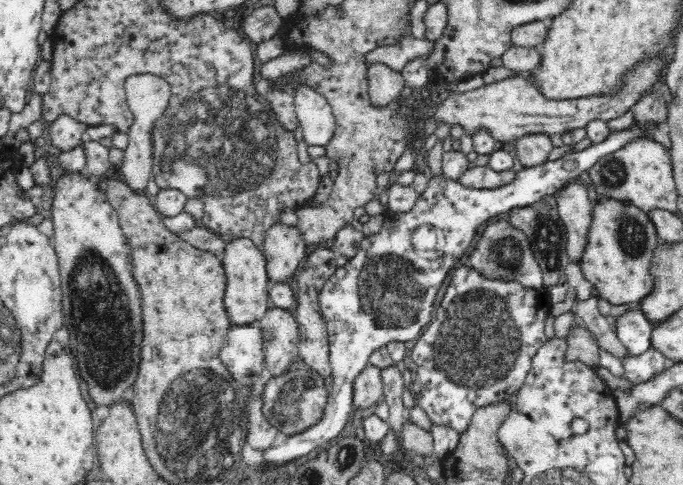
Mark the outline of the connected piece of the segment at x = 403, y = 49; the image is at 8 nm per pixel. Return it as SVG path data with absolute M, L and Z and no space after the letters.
M404 34L398 44L381 46L366 54L366 64L381 63L393 71L400 71L408 62L416 58L427 59L434 52L435 43L428 39L414 38L411 34Z

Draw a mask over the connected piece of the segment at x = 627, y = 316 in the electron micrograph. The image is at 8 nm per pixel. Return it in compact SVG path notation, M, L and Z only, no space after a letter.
M632 308L624 312L620 318L616 318L614 332L622 345L628 350L628 354L638 356L644 354L652 347L652 330L661 322L650 321L638 308Z

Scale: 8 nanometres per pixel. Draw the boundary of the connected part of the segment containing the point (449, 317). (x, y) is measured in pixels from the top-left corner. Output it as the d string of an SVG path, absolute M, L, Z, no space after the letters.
M465 265L451 272L450 284L448 284L446 293L435 310L434 319L424 328L422 334L417 338L417 342L410 354L412 360L416 363L416 366L418 366L416 380L412 381L412 390L414 390L416 405L426 412L433 425L448 426L450 429L458 430L461 434L464 430L468 429L473 415L479 409L487 405L508 401L512 396L518 393L518 390L524 385L527 374L530 372L533 356L549 339L544 333L544 324L546 324L546 320L548 320L551 306L552 301L550 301L550 295L543 287L533 289L525 287L515 281L506 283L498 280L488 280L469 265Z

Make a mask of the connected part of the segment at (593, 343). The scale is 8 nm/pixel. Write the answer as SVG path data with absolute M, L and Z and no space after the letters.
M574 325L565 338L568 341L566 350L568 360L578 359L594 368L599 366L601 347L588 329Z

